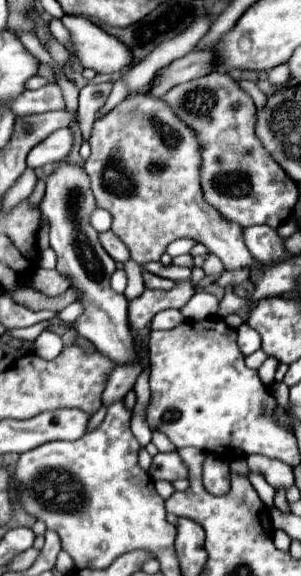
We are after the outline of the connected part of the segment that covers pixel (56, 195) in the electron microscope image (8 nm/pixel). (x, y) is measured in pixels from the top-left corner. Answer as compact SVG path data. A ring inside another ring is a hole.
M63 159L47 177L47 189L39 211L51 225L51 249L57 253L57 271L71 279L71 285L79 291L79 299L85 303L85 313L75 321L75 329L115 365L131 365L137 355L127 319L129 303L109 287L109 277L115 273L115 261L105 255L105 249L97 239L99 231L91 225L91 213L95 209L97 201L89 187L89 175L81 165Z

